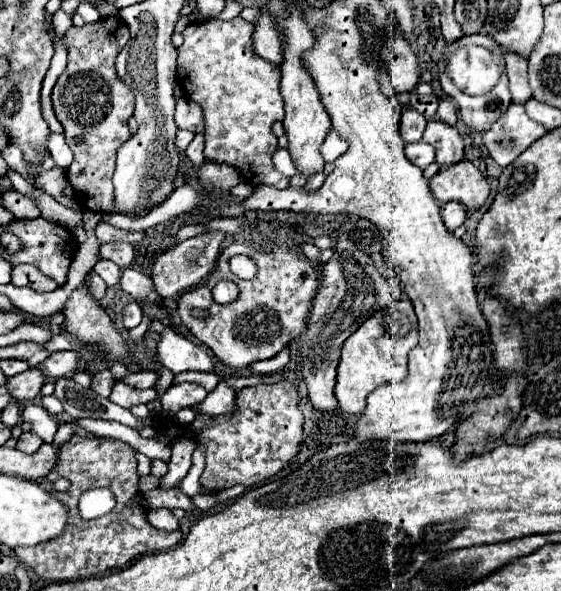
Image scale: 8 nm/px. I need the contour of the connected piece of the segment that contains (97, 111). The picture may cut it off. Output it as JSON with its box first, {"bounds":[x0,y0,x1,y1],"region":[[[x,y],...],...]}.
{"bounds":[53,18,135,212],"region":[[[101,18],[83,28],[71,26],[65,36],[69,64],[53,88],[53,110],[63,126],[65,140],[73,150],[73,164],[67,168],[67,180],[77,190],[75,198],[85,210],[115,212],[115,194],[111,176],[115,172],[117,148],[131,138],[127,120],[133,116],[135,96],[115,74],[115,56],[127,44],[129,30],[115,18]]]}

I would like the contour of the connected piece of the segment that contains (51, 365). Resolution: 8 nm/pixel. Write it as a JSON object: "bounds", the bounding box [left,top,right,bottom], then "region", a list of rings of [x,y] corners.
{"bounds":[39,352,81,378],"region":[[[53,352],[47,362],[39,366],[47,376],[51,378],[63,378],[63,376],[73,376],[75,372],[81,370],[79,364],[79,354],[77,352]]]}

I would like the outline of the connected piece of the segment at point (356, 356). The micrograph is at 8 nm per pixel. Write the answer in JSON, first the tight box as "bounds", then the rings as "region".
{"bounds":[335,300,417,416],"region":[[[401,300],[391,308],[379,310],[365,320],[359,330],[345,340],[341,348],[341,364],[337,366],[335,398],[343,412],[361,416],[367,396],[381,384],[401,382],[407,374],[407,354],[417,346],[417,318],[409,300]]]}

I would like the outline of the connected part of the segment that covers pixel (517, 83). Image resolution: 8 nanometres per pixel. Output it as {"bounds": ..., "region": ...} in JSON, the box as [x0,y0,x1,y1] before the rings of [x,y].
{"bounds":[505,54,529,104],"region":[[[505,54],[509,92],[513,104],[525,104],[529,100],[529,82],[527,82],[527,60],[517,58],[517,54]]]}

